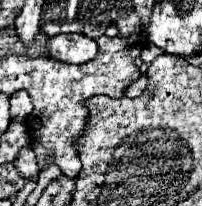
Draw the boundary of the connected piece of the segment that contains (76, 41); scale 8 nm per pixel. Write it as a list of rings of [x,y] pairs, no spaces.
[[[57,34],[47,40],[47,52],[53,60],[67,64],[85,64],[97,54],[97,42],[81,34]]]

